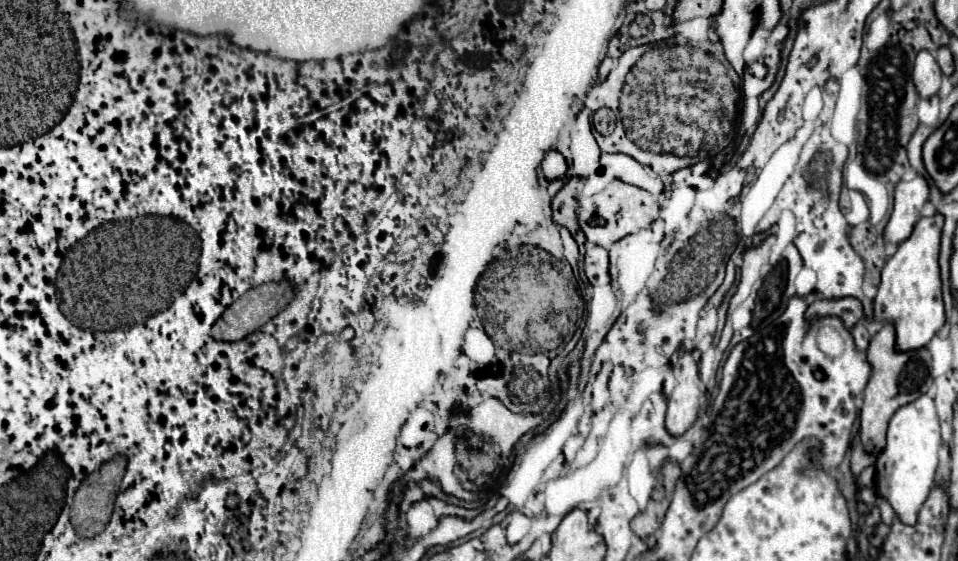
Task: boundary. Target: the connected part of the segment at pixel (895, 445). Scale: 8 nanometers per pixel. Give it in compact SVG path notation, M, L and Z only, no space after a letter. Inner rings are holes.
M922 395L920 399L900 407L894 413L888 427L888 443L876 459L876 495L884 497L896 515L912 525L918 519L918 511L924 505L938 467L938 449L940 449L940 423L932 397Z

